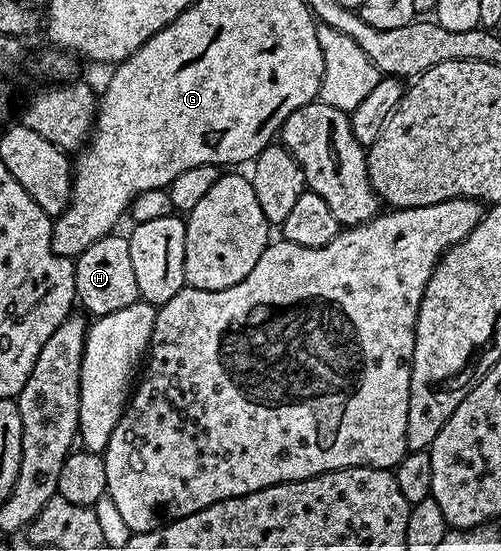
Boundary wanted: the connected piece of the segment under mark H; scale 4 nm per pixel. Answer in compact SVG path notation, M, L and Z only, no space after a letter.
M112 233L101 237L93 241L89 249L74 256L75 297L78 306L83 306L82 310L88 316L117 313L117 309L126 309L128 305L140 302L137 277L133 274L133 260L129 258L129 238L126 234L119 234Z

